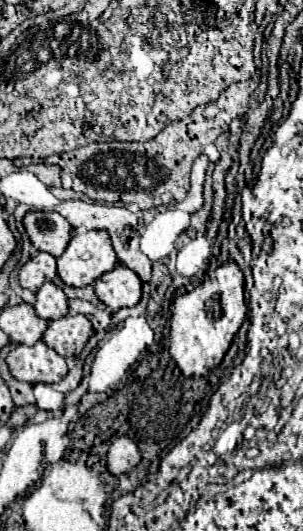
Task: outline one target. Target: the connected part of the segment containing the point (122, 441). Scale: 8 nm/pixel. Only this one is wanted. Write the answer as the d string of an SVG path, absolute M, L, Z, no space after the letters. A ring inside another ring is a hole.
M119 436L111 442L107 454L107 468L111 474L119 476L131 472L141 462L141 452L129 436Z

